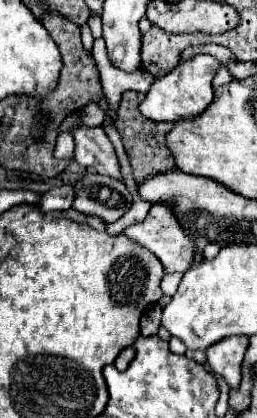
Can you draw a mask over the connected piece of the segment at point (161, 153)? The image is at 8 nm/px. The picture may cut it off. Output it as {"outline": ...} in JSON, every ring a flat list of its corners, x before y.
{"outline":[[124,91,120,107,118,107,118,119,116,119,116,129,122,137,122,143,124,143,128,159,130,159,136,183,140,183,152,175,166,173,174,167,174,159,170,157,170,151,166,149,166,133,172,127,170,127,170,123,154,123,150,119,144,119,142,113,138,111,138,105,142,103,142,99,144,99,144,93]]}

